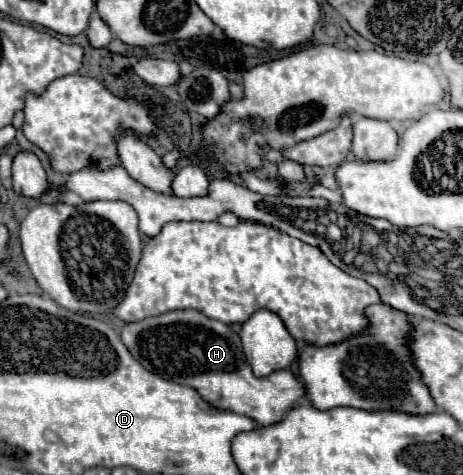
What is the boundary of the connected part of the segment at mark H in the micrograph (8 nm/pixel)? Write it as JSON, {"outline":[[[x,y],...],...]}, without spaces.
{"outline":[[[195,309],[167,311],[157,317],[127,323],[121,331],[121,341],[147,371],[189,385],[215,407],[247,415],[261,427],[279,423],[305,397],[305,385],[289,369],[275,371],[269,377],[255,377],[243,357],[239,335],[229,325],[209,319]]]}

